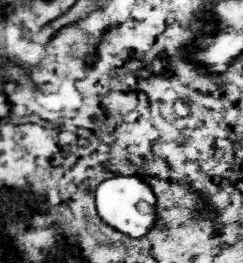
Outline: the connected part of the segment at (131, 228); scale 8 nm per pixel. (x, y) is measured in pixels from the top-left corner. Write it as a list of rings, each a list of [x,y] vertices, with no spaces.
[[[116,176],[116,178],[104,180],[96,188],[96,210],[98,210],[100,218],[106,224],[110,224],[112,228],[116,228],[132,238],[146,236],[148,230],[154,226],[154,222],[156,222],[154,206],[156,206],[156,198],[154,198],[152,190],[138,176]]]

